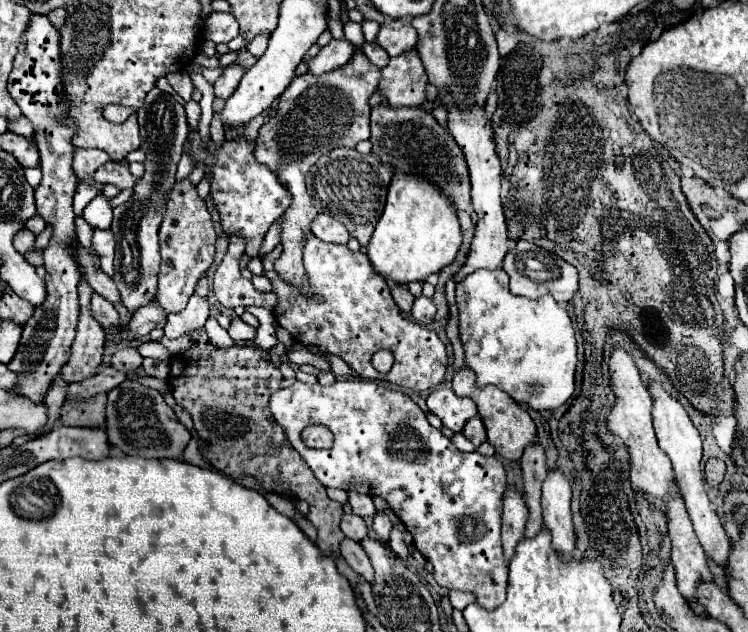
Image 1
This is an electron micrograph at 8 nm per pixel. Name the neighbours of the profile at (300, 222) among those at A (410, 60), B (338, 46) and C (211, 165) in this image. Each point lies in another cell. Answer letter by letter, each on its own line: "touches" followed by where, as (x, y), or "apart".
A: touches (380, 79)
B: touches (333, 69)
C: touches (276, 176)

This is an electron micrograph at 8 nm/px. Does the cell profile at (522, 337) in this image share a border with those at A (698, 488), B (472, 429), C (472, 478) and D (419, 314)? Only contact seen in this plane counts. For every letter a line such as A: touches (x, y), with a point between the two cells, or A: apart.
A: apart
B: apart
C: apart
D: apart

